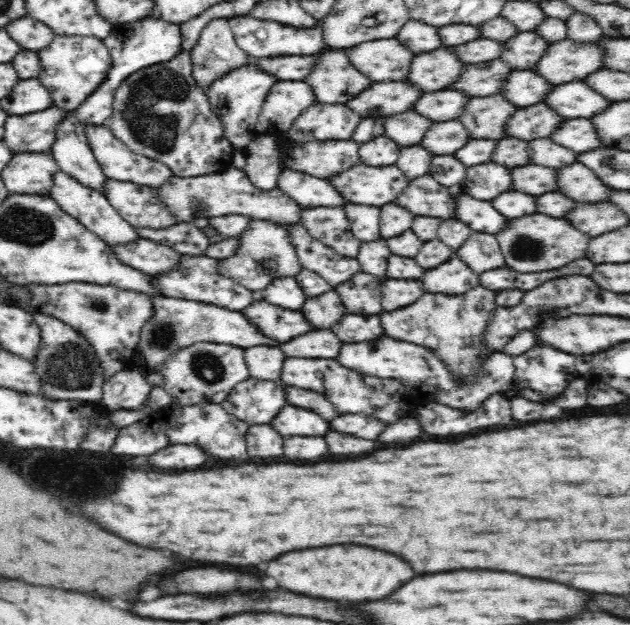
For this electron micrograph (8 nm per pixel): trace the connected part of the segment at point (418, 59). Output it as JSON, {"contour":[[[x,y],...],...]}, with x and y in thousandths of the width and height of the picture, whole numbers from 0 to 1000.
{"contour":[[[708,74],[659,86],[651,102],[644,131],[660,136],[673,149],[711,142],[740,112],[738,99],[724,88],[724,82]]]}

